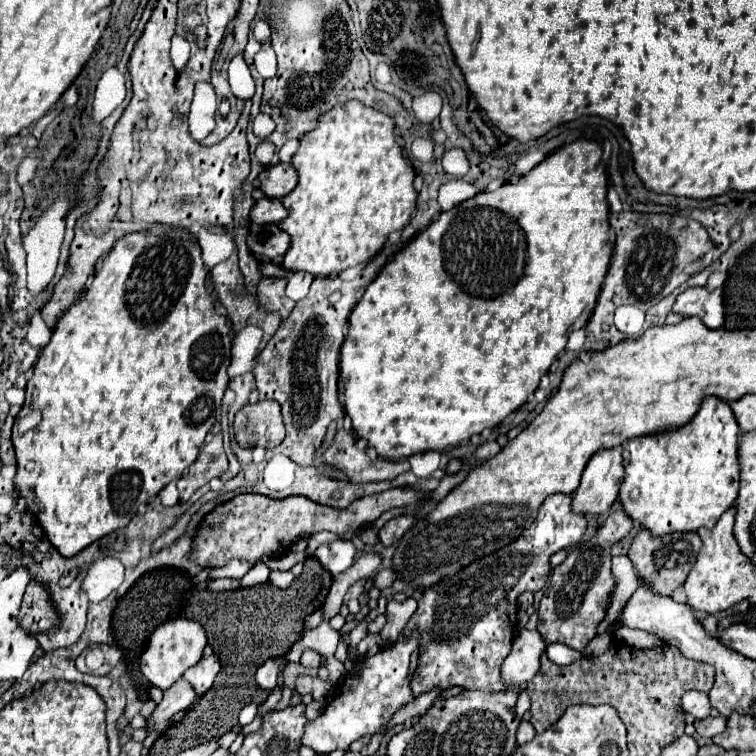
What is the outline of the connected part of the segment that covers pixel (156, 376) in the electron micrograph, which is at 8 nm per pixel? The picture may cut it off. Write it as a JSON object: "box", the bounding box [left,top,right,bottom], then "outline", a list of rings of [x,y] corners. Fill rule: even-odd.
{"box":[12,231,232,557],"outline":[[[150,231],[130,233],[122,237],[112,247],[112,251],[102,259],[102,267],[96,273],[92,285],[88,287],[86,297],[74,303],[60,317],[60,323],[56,323],[52,331],[50,343],[42,349],[34,365],[34,375],[28,379],[26,401],[22,411],[18,413],[18,421],[30,415],[32,411],[40,411],[42,419],[36,427],[28,429],[26,433],[18,431],[18,423],[12,429],[12,443],[16,449],[16,463],[18,463],[14,485],[18,495],[26,501],[26,511],[36,519],[36,523],[46,533],[48,541],[58,549],[62,557],[74,557],[96,539],[126,527],[142,503],[150,503],[160,489],[164,489],[170,481],[180,479],[182,473],[196,461],[208,431],[216,423],[216,413],[228,387],[226,369],[230,365],[230,353],[232,353],[232,339],[230,339],[232,331],[228,327],[226,317],[216,313],[214,309],[214,297],[210,295],[210,289],[204,285],[206,277],[208,271],[204,269],[200,245],[196,239],[182,241],[182,237],[176,237],[176,233],[166,233],[166,237],[154,237]]]}

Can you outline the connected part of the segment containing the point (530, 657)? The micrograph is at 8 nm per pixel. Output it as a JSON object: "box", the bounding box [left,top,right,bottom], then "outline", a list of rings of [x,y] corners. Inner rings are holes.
{"box":[502,629,546,685],"outline":[[[520,629],[518,637],[514,639],[512,651],[502,663],[504,685],[526,685],[540,669],[540,657],[546,651],[544,637],[534,629]]]}

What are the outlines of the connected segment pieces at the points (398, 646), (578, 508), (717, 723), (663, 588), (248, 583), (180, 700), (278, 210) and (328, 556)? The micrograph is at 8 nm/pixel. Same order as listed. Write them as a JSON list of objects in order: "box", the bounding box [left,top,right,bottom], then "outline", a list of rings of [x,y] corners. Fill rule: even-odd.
[{"box":[302,635,418,755],"outline":[[[412,635],[412,639],[404,643],[394,643],[384,647],[374,657],[364,659],[354,669],[356,673],[346,677],[342,683],[342,689],[338,689],[336,697],[328,703],[324,713],[306,723],[306,731],[302,735],[302,745],[314,749],[318,755],[330,755],[336,749],[348,751],[348,745],[364,735],[374,735],[382,725],[390,721],[390,717],[400,709],[404,703],[412,701],[410,693],[410,657],[414,651],[418,651],[418,639]]]},{"box":[572,447,624,515],"outline":[[[622,447],[598,451],[588,461],[588,465],[584,469],[584,475],[580,479],[580,487],[572,495],[572,511],[580,513],[580,515],[602,515],[602,513],[606,513],[618,499],[618,489],[620,489],[620,479],[622,477],[624,477]]]},{"box":[694,717,726,737],"outline":[[[706,717],[706,719],[696,719],[694,721],[696,733],[700,733],[702,737],[714,737],[718,733],[722,733],[726,729],[726,719],[720,717]]]},{"box":[628,529,702,595],"outline":[[[640,529],[640,533],[632,541],[628,557],[636,569],[638,579],[644,585],[648,585],[652,593],[672,595],[672,591],[678,589],[686,581],[690,569],[696,563],[696,555],[698,555],[700,547],[702,547],[702,539],[698,537],[698,533],[670,533],[660,539],[652,539],[652,535],[648,535],[648,531]]]},{"box":[240,563,270,587],"outline":[[[258,563],[240,579],[240,587],[252,587],[252,585],[266,583],[269,580],[270,573],[269,567],[264,563]]]},{"box":[148,679,196,731],"outline":[[[178,679],[168,691],[164,691],[164,699],[156,707],[148,725],[158,731],[164,731],[168,727],[168,719],[178,711],[188,709],[194,699],[196,699],[194,687],[186,679]]]},{"box":[250,197,286,223],"outline":[[[262,197],[256,201],[256,205],[250,209],[250,219],[252,223],[278,223],[282,219],[286,219],[286,213],[284,211],[284,205],[280,199],[268,199],[268,197]]]},{"box":[314,539,356,575],"outline":[[[342,539],[332,541],[332,543],[322,543],[314,551],[314,557],[332,575],[338,575],[338,573],[346,571],[354,563],[354,555],[356,555],[356,549],[354,549],[352,541],[342,541]]]}]

